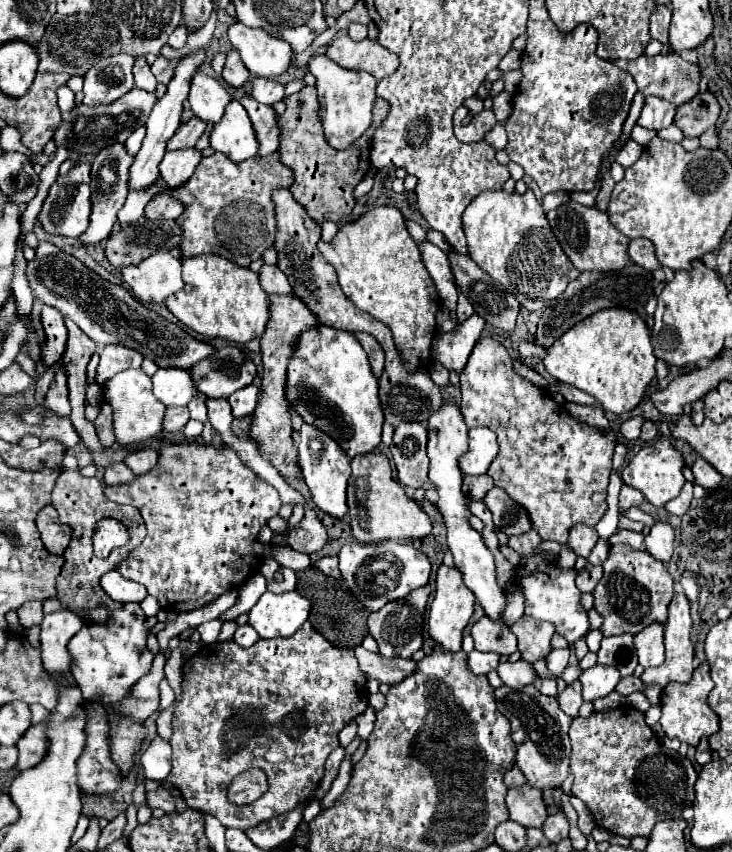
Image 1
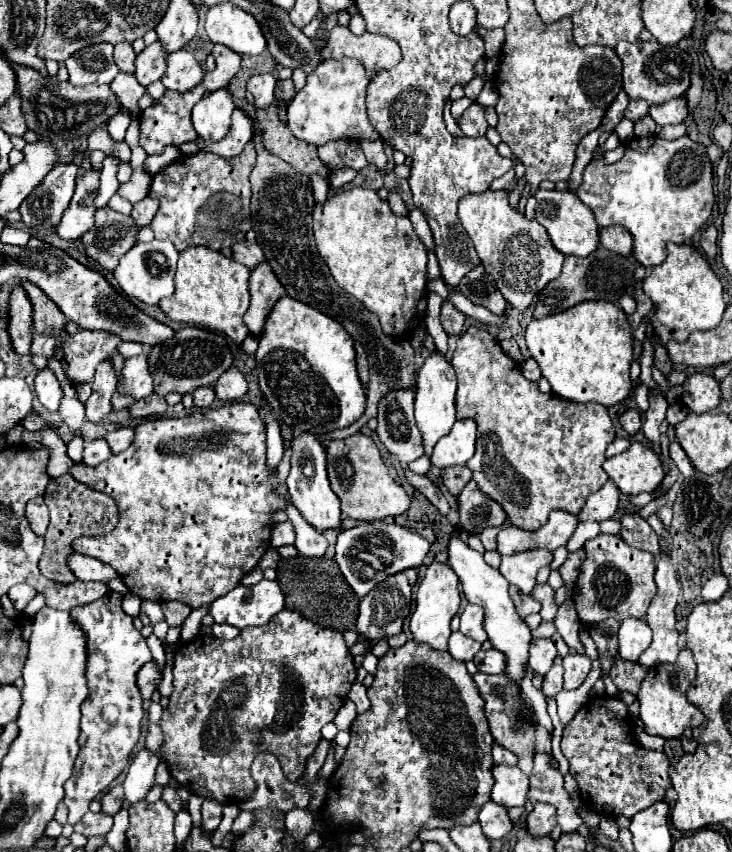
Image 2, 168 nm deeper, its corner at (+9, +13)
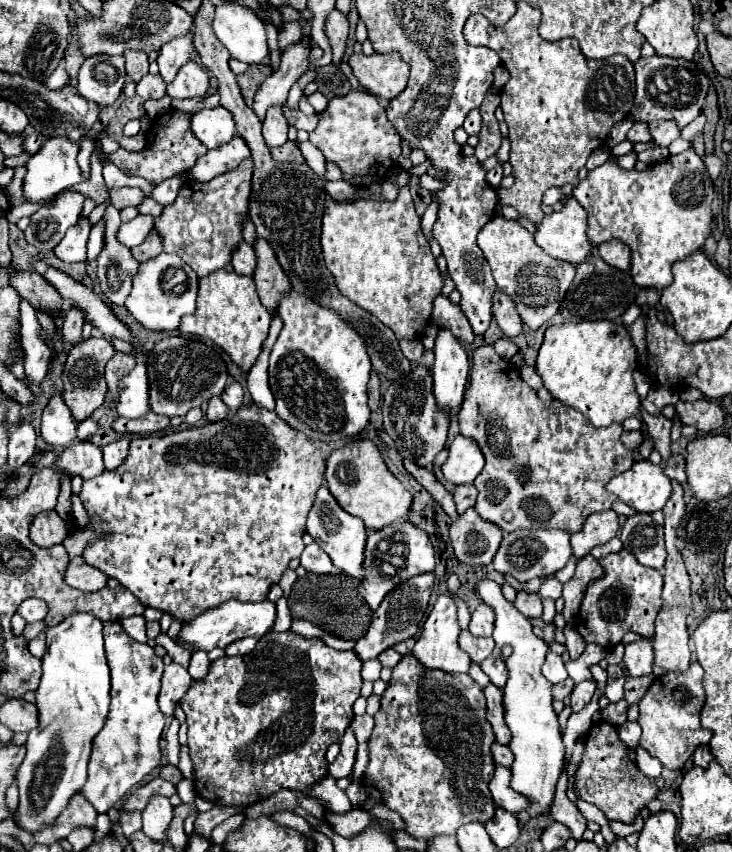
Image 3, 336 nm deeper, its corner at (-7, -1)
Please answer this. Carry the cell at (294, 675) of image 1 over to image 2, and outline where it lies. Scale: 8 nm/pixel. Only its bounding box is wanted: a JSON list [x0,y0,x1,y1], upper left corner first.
[160,608,356,804]

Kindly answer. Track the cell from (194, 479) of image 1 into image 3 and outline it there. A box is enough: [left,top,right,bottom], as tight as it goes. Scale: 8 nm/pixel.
[80,404,324,622]

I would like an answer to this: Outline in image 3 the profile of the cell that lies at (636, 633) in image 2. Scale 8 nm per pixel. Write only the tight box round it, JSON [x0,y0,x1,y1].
[624,638,654,676]

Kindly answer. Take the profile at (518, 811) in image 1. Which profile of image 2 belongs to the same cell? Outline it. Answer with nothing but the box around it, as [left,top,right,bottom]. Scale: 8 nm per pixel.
[490,764,528,808]

